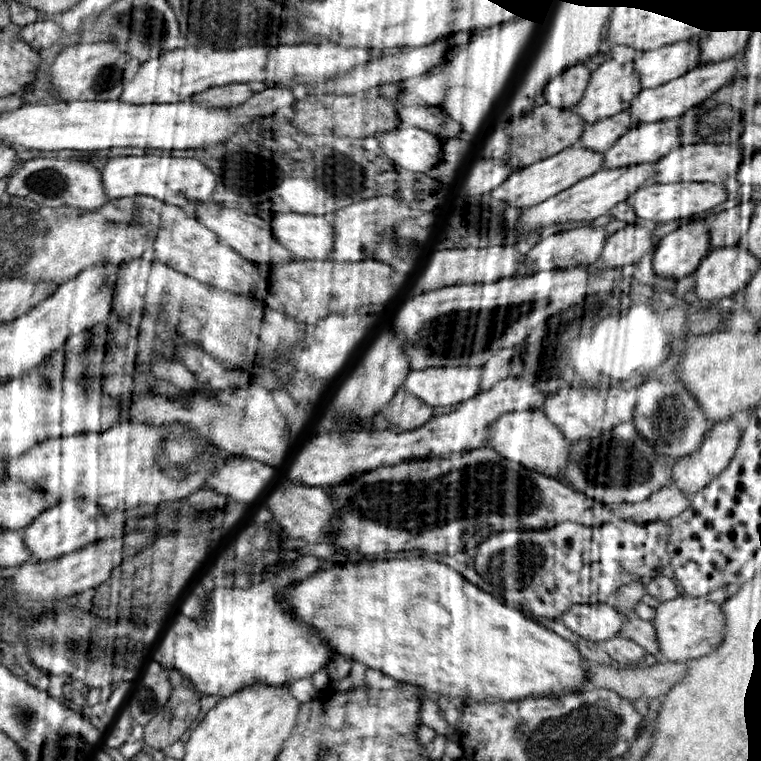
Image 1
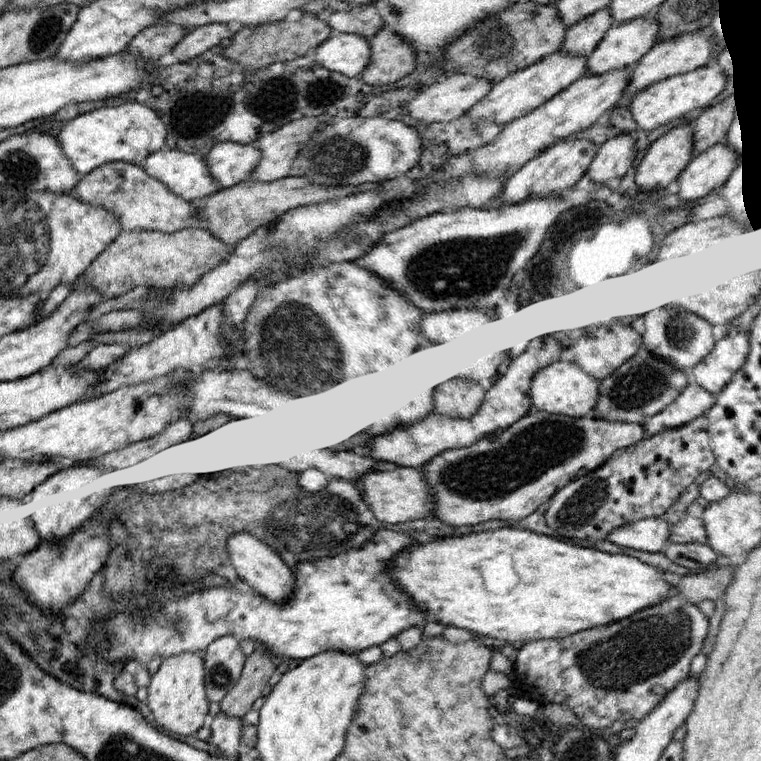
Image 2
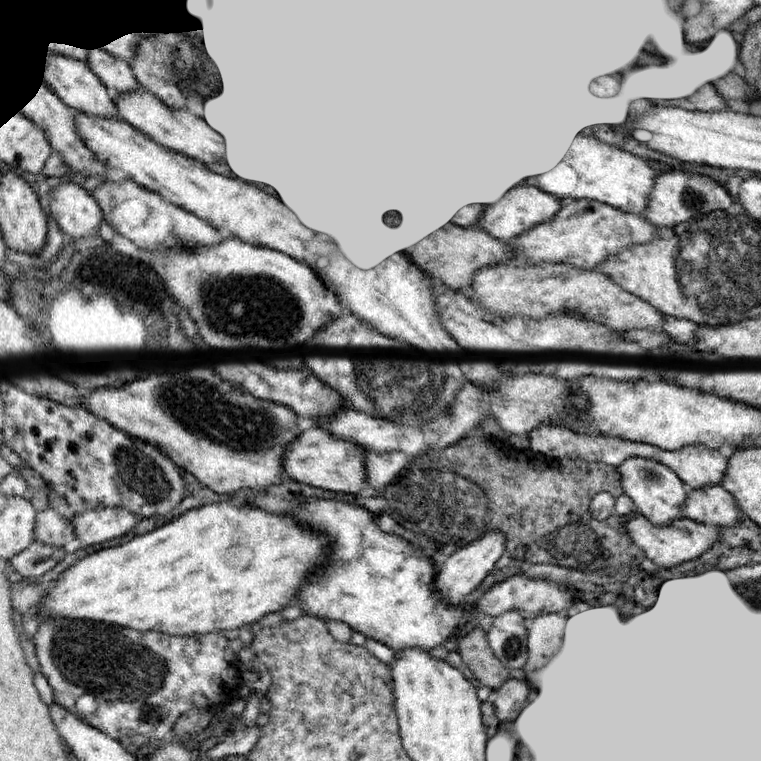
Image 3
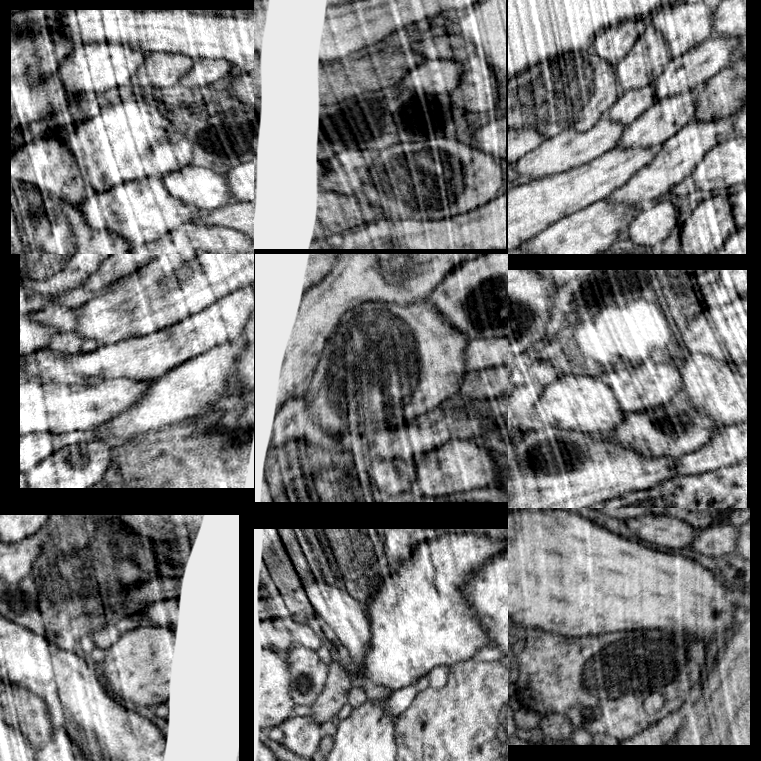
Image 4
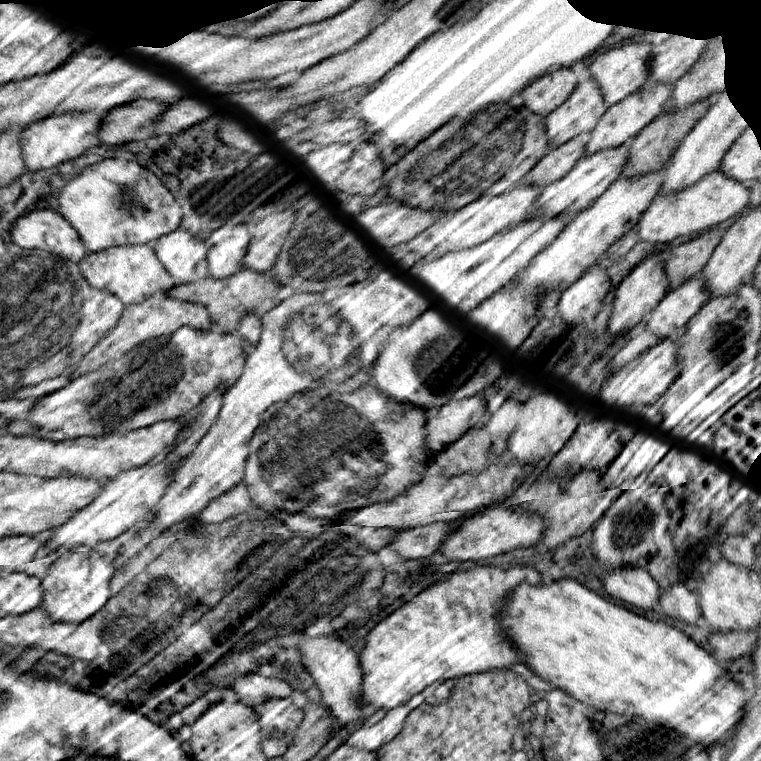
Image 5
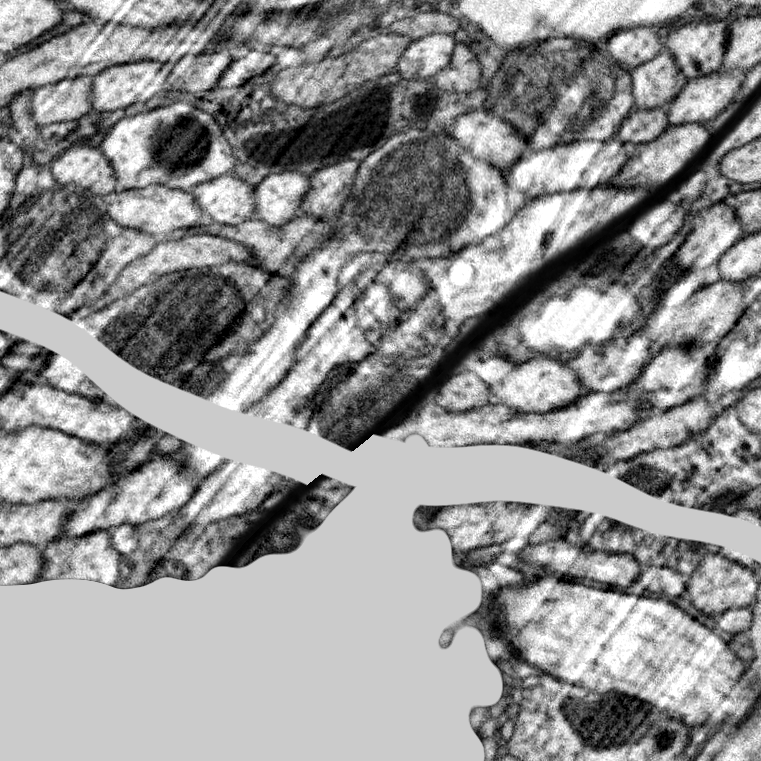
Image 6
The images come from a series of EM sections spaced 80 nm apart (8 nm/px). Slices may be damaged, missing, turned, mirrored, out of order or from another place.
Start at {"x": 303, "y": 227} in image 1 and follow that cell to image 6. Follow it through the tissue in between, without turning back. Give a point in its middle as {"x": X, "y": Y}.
{"x": 277, "y": 198}

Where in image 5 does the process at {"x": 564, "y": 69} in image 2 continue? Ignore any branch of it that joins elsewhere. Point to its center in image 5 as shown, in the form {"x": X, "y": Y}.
{"x": 481, "y": 220}

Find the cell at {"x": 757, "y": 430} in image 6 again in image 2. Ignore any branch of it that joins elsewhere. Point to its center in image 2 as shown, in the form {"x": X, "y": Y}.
{"x": 715, "y": 372}

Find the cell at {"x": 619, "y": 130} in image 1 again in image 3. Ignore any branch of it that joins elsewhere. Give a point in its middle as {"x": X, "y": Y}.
{"x": 112, "y": 73}

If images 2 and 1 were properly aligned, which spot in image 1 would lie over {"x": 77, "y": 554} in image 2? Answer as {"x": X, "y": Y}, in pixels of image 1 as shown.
{"x": 57, "y": 582}

